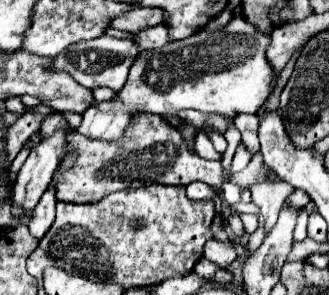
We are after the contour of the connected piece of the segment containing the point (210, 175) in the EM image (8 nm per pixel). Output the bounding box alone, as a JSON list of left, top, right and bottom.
[56,114,224,204]

